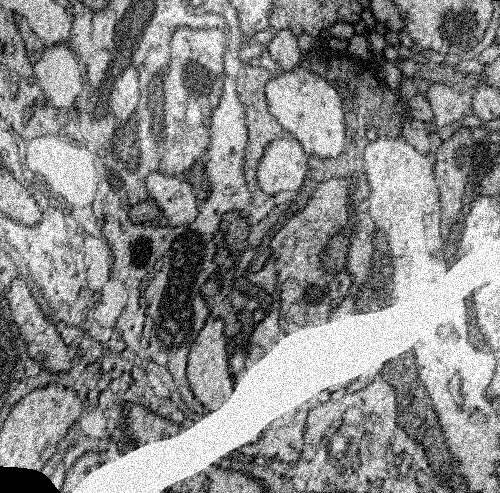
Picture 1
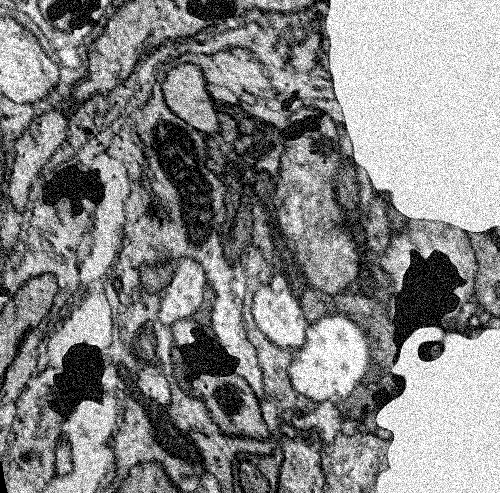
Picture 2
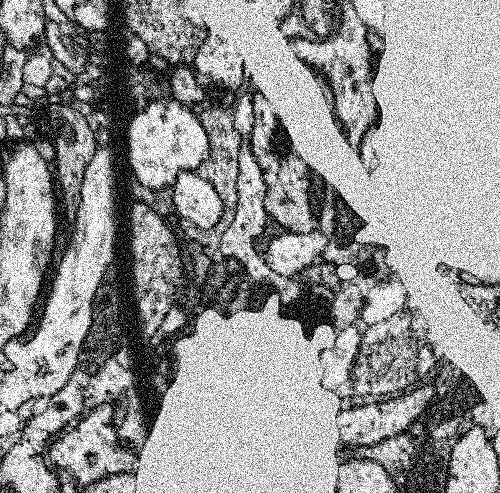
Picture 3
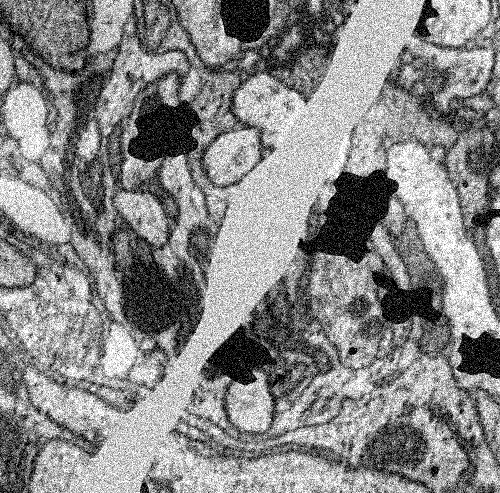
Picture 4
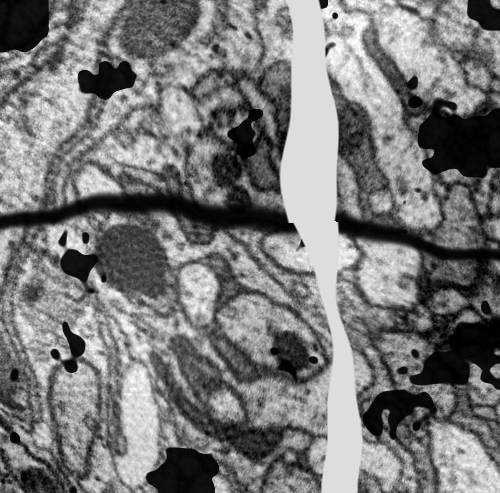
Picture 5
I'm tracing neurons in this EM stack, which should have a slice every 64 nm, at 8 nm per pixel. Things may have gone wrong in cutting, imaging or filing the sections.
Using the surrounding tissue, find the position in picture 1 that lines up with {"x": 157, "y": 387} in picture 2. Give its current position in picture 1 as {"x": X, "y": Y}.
{"x": 125, "y": 97}

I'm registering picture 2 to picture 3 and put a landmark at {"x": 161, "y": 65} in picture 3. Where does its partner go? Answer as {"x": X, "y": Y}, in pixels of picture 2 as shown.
{"x": 349, "y": 421}

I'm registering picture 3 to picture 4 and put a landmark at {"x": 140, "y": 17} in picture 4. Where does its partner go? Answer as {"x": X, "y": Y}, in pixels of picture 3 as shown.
{"x": 339, "y": 6}

